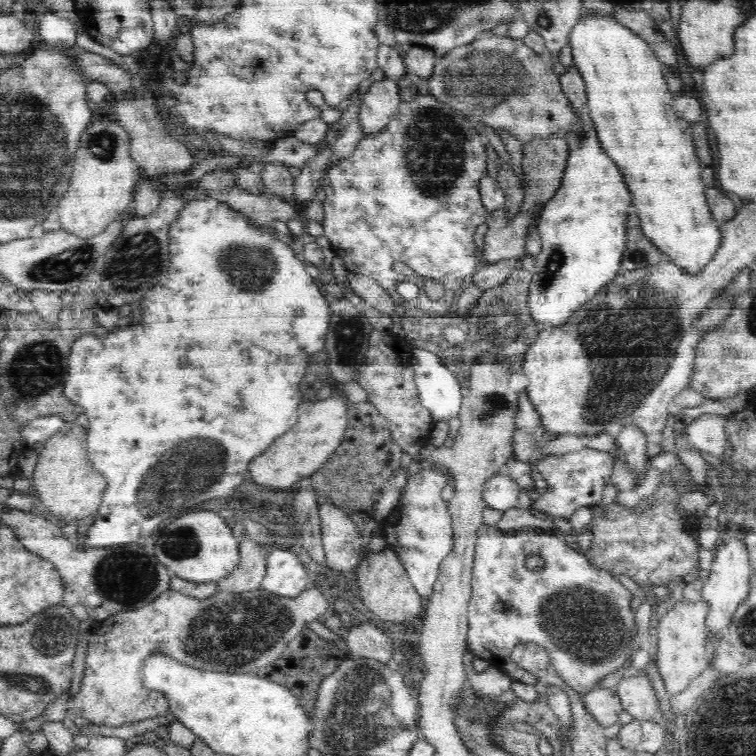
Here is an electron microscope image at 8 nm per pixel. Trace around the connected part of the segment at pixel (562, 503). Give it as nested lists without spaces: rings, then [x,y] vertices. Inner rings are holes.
[[[586,447],[578,452],[568,452],[564,456],[542,458],[532,466],[544,477],[547,487],[545,491],[537,493],[537,497],[532,500],[534,505],[529,510],[536,514],[544,513],[569,519],[582,506],[600,505],[604,484],[611,482],[614,462],[615,456]]]

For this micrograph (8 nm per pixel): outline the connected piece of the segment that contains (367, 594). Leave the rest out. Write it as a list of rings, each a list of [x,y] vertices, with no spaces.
[[[387,545],[379,553],[370,553],[360,561],[355,580],[358,584],[356,600],[362,600],[366,610],[376,614],[384,622],[408,625],[413,622],[416,614],[422,611],[422,596],[414,588],[398,555]]]

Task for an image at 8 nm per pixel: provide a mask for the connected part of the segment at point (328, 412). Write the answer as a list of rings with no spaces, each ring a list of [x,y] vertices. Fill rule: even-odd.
[[[339,390],[326,400],[318,402],[310,402],[310,404],[301,404],[298,406],[298,420],[296,424],[287,430],[281,437],[272,441],[272,444],[266,448],[262,455],[254,458],[249,465],[249,471],[255,483],[272,486],[272,488],[288,488],[292,484],[304,483],[306,479],[315,474],[324,464],[334,455],[334,450],[338,450],[342,438],[344,438],[345,430],[348,426],[348,408],[349,401]]]

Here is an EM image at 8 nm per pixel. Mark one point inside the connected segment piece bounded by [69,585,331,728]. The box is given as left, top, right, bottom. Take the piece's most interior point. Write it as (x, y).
(238, 633)

